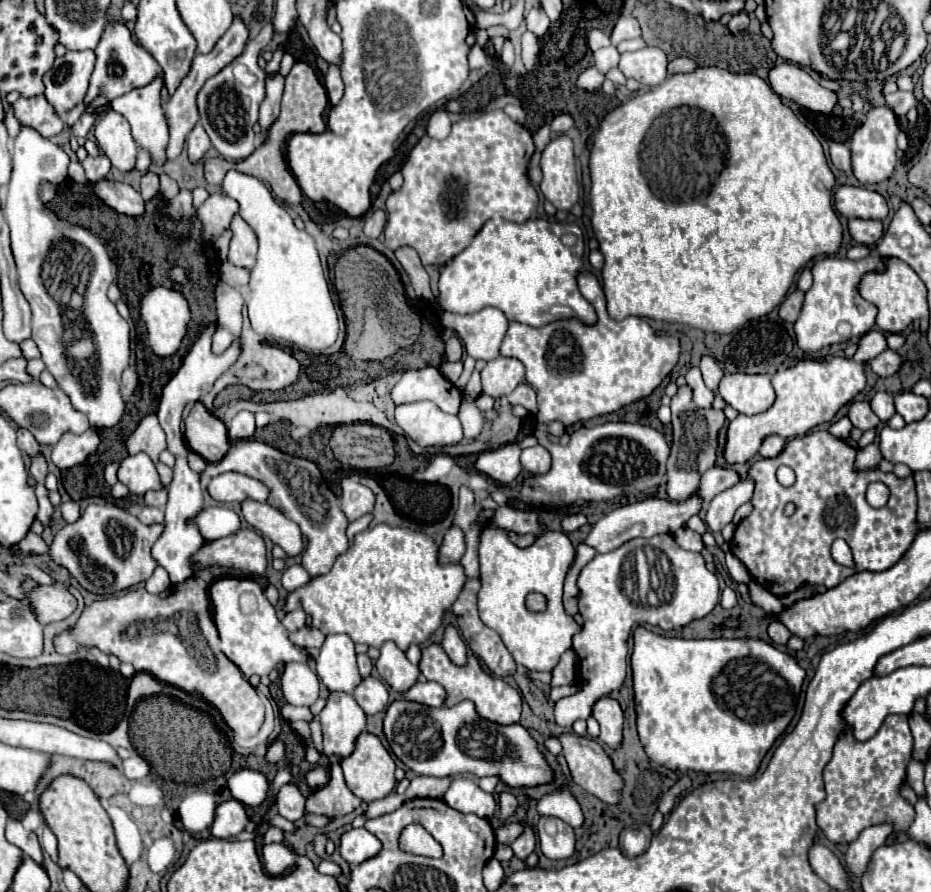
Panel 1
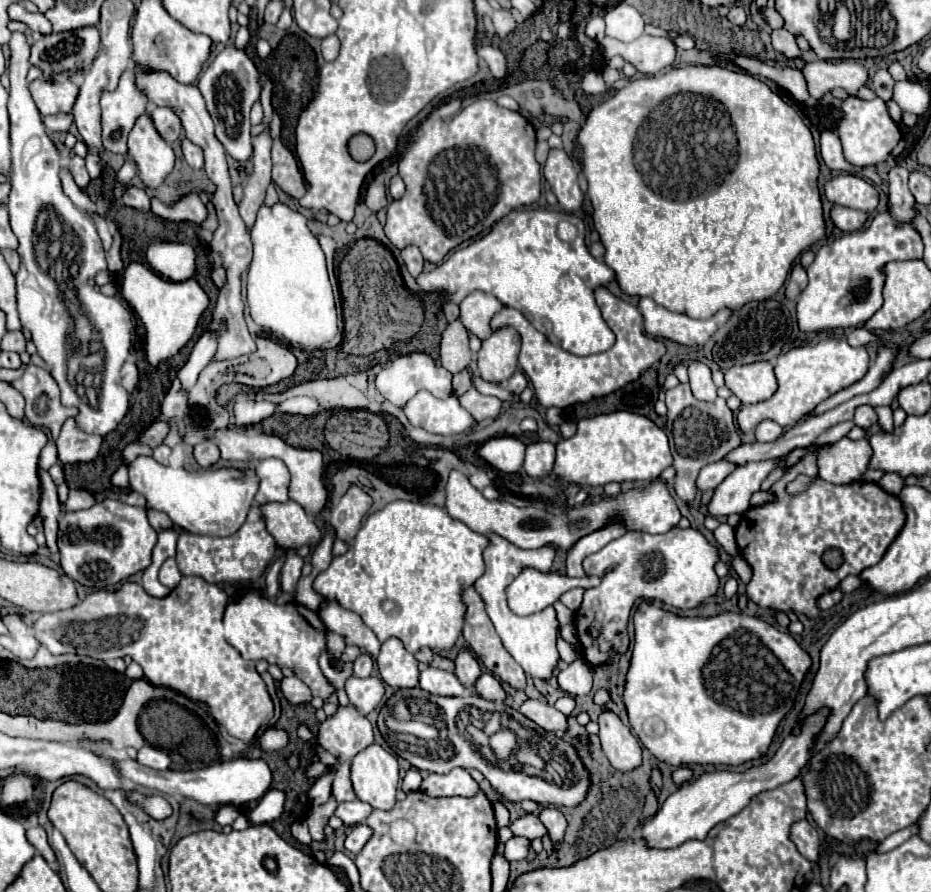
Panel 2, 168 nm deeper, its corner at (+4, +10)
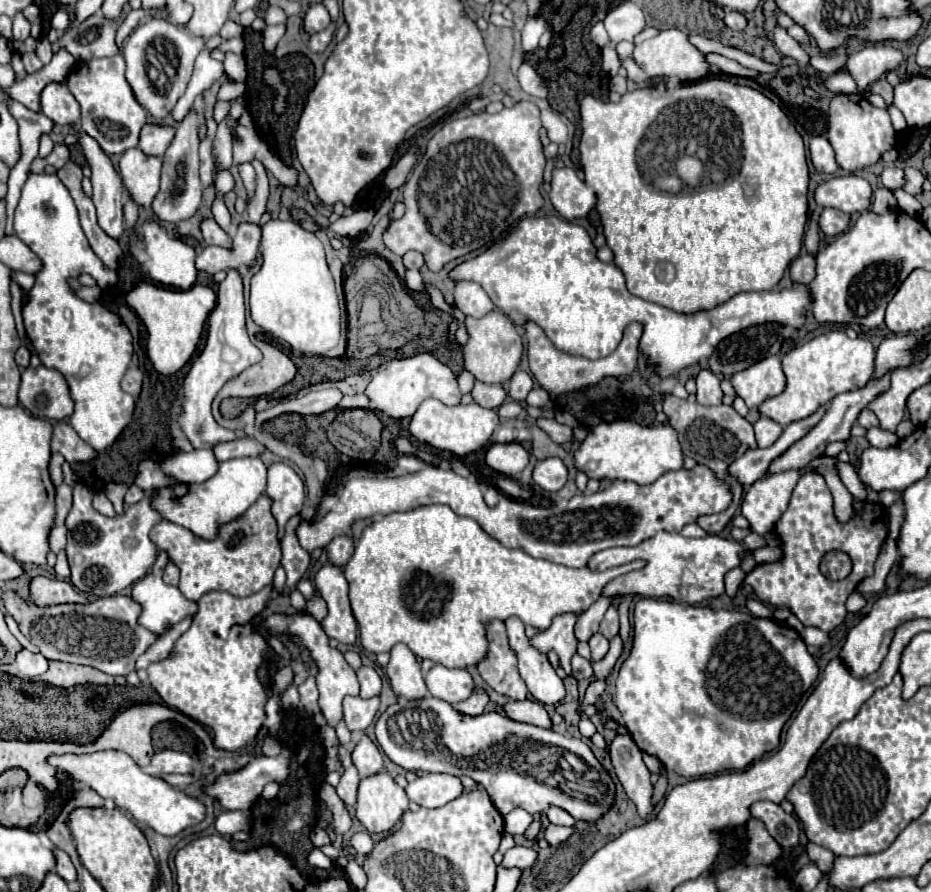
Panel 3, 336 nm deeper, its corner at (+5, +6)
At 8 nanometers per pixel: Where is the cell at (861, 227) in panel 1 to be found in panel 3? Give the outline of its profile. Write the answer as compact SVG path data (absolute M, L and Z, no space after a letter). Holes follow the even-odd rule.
M825 208L819 216L819 228L827 236L837 236L845 232L849 226L851 226L851 216L837 208Z

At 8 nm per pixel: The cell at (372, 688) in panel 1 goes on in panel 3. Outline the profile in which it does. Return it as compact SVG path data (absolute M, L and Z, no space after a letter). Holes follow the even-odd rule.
M345 696L343 700L343 716L351 732L365 732L365 728L373 724L377 710L379 710L379 696L373 696L369 700L361 696Z

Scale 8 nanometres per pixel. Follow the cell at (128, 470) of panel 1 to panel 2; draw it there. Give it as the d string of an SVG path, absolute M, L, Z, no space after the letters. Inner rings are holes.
M140 456L132 464L128 464L128 470L130 488L146 498L148 508L166 512L180 528L192 534L220 538L234 534L244 524L260 484L254 468L216 468L188 472L184 468L162 466L154 458L146 456Z

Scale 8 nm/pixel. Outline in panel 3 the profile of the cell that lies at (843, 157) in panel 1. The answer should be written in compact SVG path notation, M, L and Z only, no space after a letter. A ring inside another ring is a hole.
M813 136L809 142L809 152L811 152L811 162L817 172L825 172L825 174L837 172L839 164L835 160L835 150L825 136Z

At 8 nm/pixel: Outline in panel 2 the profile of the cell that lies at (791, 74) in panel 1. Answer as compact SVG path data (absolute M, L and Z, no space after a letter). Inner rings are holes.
M852 58L840 62L818 60L806 64L802 70L808 82L810 98L814 100L834 88L844 88L848 94L858 94L858 90L868 82L868 68Z

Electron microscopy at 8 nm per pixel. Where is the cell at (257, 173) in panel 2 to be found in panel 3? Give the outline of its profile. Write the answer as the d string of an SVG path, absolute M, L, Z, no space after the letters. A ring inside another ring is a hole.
M241 222L237 234L233 236L231 248L221 246L205 246L203 252L197 256L197 270L205 270L215 274L219 270L239 268L239 266L253 266L257 248L261 238L261 226L251 222Z

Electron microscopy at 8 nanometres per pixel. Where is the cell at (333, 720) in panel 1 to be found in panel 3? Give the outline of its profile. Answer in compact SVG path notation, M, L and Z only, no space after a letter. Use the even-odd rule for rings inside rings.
M365 732L355 736L355 748L351 752L351 760L353 760L355 768L359 770L361 778L383 770L381 752L379 752L379 748L373 744L373 740Z

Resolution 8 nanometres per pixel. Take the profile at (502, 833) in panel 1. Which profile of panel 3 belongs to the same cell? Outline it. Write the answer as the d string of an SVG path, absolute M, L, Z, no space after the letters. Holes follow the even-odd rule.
M549 824L549 826L543 828L543 838L545 838L551 846L557 846L557 844L565 842L571 834L573 834L573 828L565 828L565 826Z

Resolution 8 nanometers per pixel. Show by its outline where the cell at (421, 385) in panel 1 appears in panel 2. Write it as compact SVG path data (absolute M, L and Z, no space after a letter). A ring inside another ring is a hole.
M414 352L408 356L396 356L394 360L390 360L390 364L376 376L376 388L386 400L404 408L406 402L420 390L428 390L436 398L448 398L452 394L452 374L442 366L438 366L428 354Z

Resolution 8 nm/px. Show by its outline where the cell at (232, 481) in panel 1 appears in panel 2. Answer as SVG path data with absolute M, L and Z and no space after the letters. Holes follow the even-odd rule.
M266 458L260 460L254 468L258 472L258 478L262 480L258 488L256 502L270 504L270 502L288 502L288 488L290 488L290 472L282 460Z

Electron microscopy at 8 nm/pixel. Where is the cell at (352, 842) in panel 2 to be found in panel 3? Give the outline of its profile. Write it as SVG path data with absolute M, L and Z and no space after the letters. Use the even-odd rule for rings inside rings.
M357 832L351 838L351 846L355 848L357 854L363 854L365 856L365 854L369 854L373 850L373 840L371 840L369 832Z

